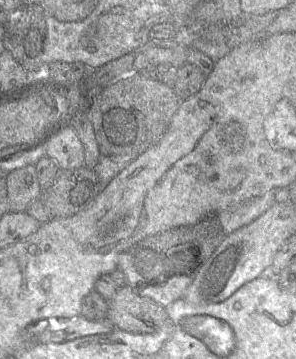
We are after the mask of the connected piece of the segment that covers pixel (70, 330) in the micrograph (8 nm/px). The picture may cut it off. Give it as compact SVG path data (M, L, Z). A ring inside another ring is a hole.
M79 315L70 319L48 319L47 329L52 331L51 343L72 341L89 335L106 334L116 330L108 319L88 320Z

